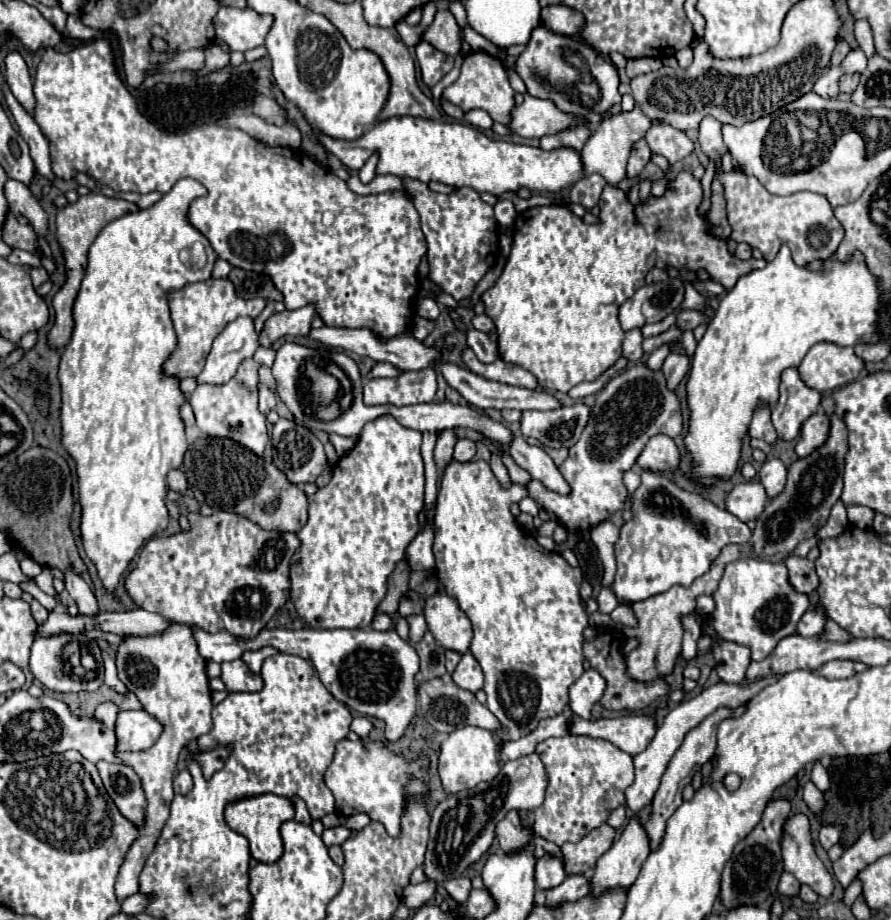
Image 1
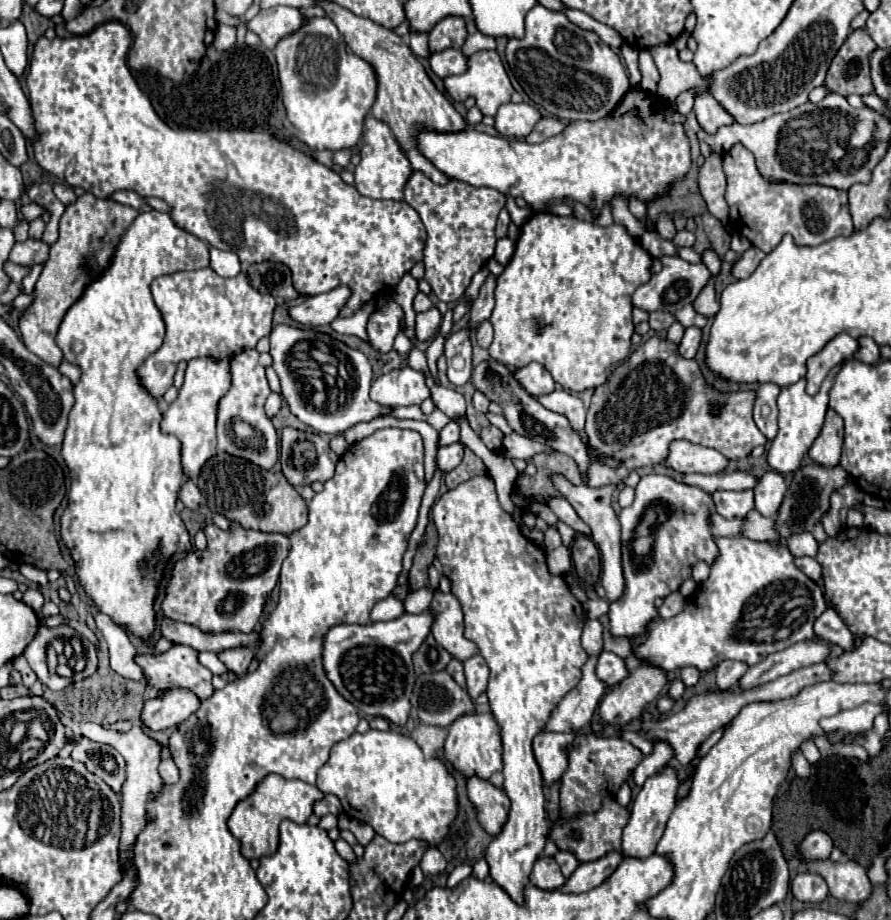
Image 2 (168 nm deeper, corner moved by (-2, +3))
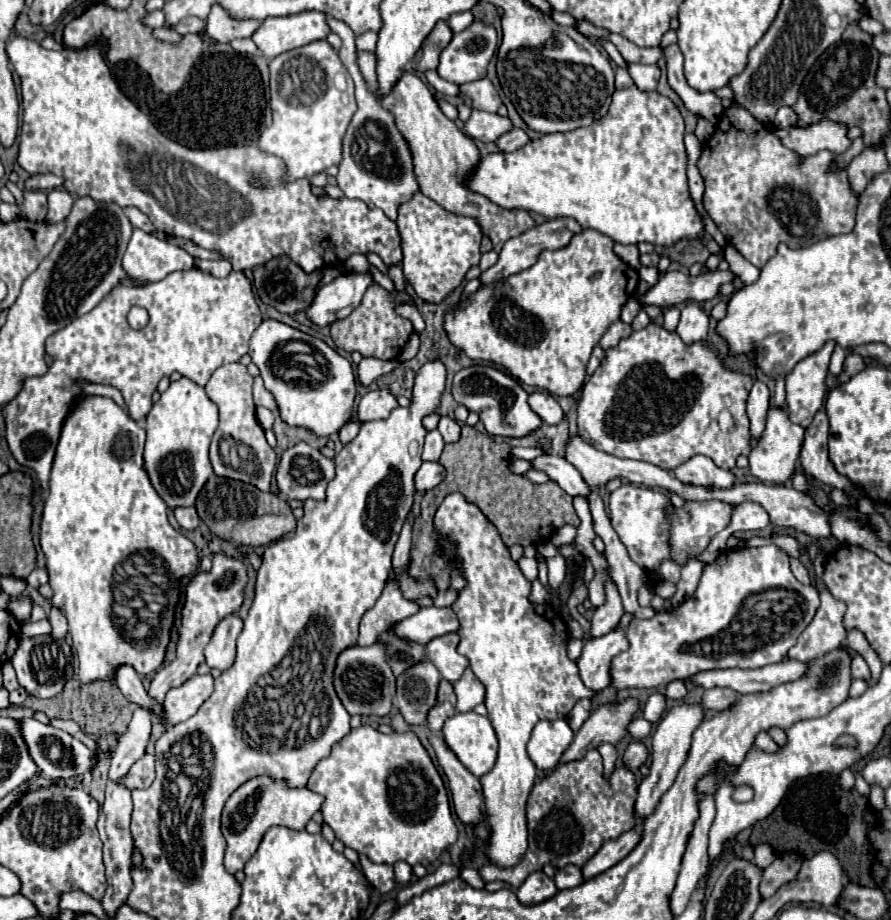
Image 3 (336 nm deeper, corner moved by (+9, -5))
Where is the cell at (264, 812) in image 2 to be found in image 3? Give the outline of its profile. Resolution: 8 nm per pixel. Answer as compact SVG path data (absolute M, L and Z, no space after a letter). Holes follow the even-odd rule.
M254 777L240 785L224 805L222 811L222 833L228 843L224 855L224 867L228 873L236 873L244 869L248 859L258 849L264 833L272 825L288 825L288 829L304 829L312 815L322 807L324 797L312 793L310 789L288 789L284 783L272 781L270 777Z

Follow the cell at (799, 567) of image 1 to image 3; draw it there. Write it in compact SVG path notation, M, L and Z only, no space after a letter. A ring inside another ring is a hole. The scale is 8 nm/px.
M790 559L790 569L792 569L794 577L796 577L800 583L804 583L804 585L810 585L810 583L812 583L810 573L808 573L806 565L804 565L800 559Z

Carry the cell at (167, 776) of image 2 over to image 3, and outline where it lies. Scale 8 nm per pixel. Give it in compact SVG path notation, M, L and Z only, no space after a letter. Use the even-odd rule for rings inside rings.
M144 755L140 761L136 761L136 765L128 771L128 777L124 779L124 783L130 789L146 789L150 787L154 781L154 757L152 755Z

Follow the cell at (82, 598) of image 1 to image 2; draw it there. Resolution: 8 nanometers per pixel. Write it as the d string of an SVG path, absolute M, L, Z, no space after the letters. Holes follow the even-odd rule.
M95 613L95 623L109 645L111 669L131 681L143 681L143 671L135 663L137 651L129 639L129 635L121 627L117 627L109 617L105 617L101 613Z

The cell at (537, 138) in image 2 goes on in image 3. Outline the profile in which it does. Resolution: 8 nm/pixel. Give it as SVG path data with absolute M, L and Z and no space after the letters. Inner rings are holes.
M512 129L512 131L506 133L504 137L500 137L500 139L496 141L496 145L498 145L502 151L510 153L510 151L516 151L516 149L524 147L528 141L530 141L530 137L526 135L526 131L522 131L522 129Z

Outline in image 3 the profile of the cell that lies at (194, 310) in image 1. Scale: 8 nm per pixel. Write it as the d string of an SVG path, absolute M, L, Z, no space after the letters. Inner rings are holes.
M192 267L188 271L174 271L162 281L156 281L152 285L142 285L142 287L124 287L116 285L96 309L90 313L78 317L64 329L56 331L54 335L48 337L46 341L46 351L54 359L50 365L48 373L42 377L28 377L22 381L20 393L6 403L4 415L6 415L6 441L8 447L14 455L14 459L32 469L42 487L48 487L48 477L50 477L50 467L56 451L56 441L60 437L60 425L64 417L70 411L70 405L76 397L80 397L84 391L76 385L78 379L92 381L92 383L104 383L112 385L122 391L128 413L134 421L140 421L148 415L152 407L152 393L156 391L156 385L162 377L172 375L178 371L180 375L192 379L198 385L206 385L210 375L226 363L240 361L242 355L248 353L248 343L256 327L262 323L262 313L254 301L252 295L252 285L246 279L244 273L232 271L224 279L216 279L208 273L202 273L200 269ZM132 305L144 307L150 315L150 321L142 329L132 329L128 325L128 311Z

